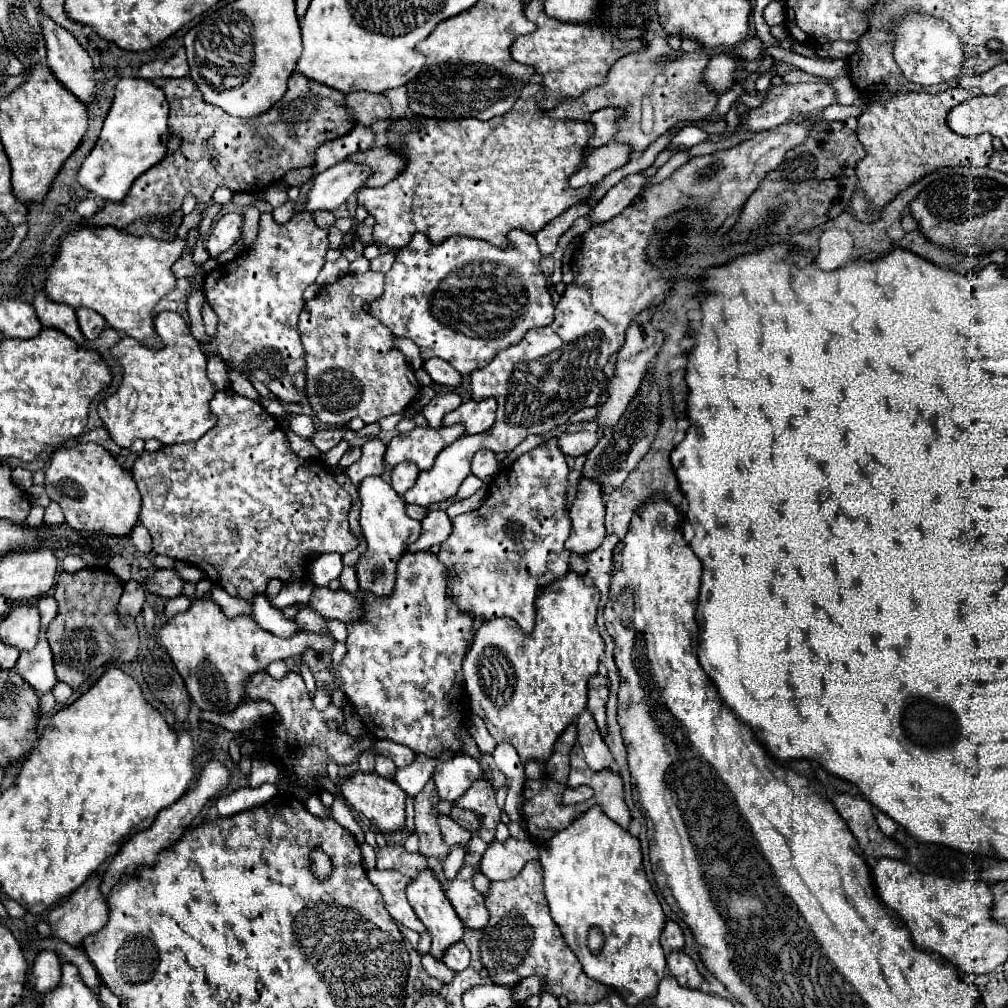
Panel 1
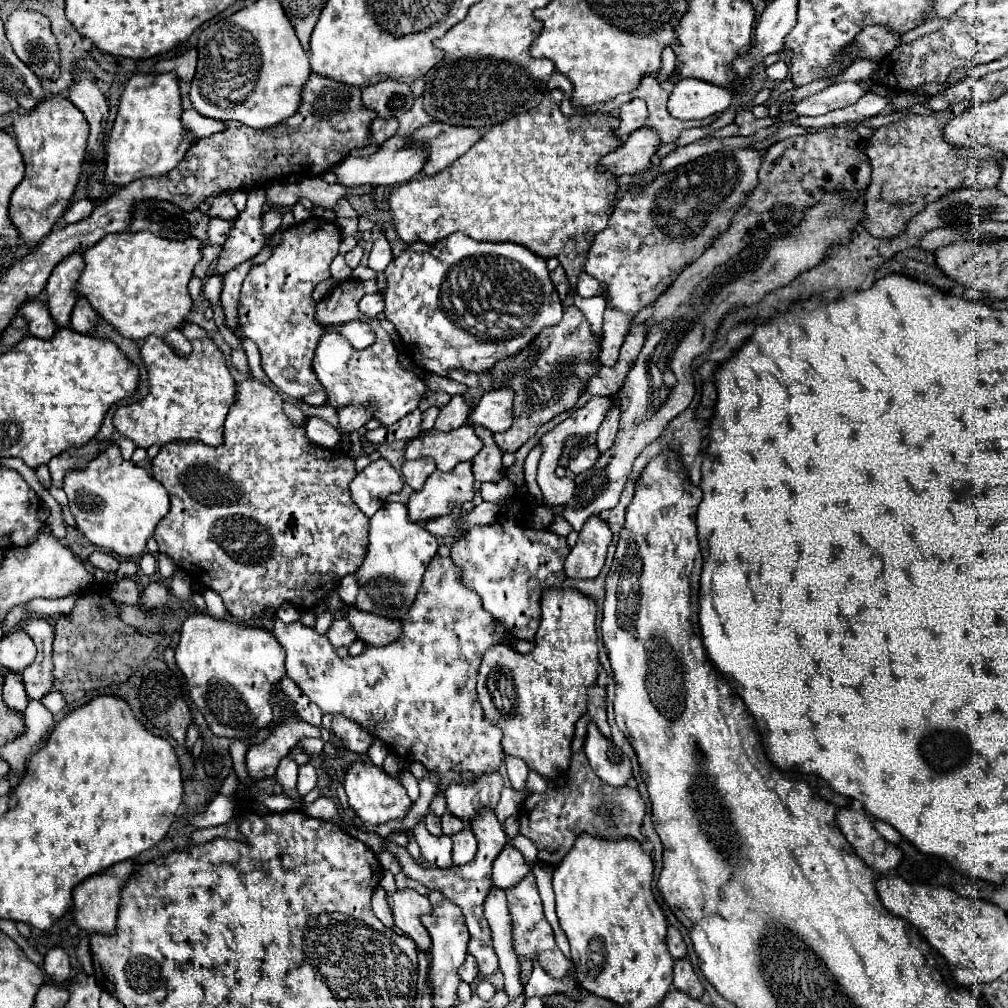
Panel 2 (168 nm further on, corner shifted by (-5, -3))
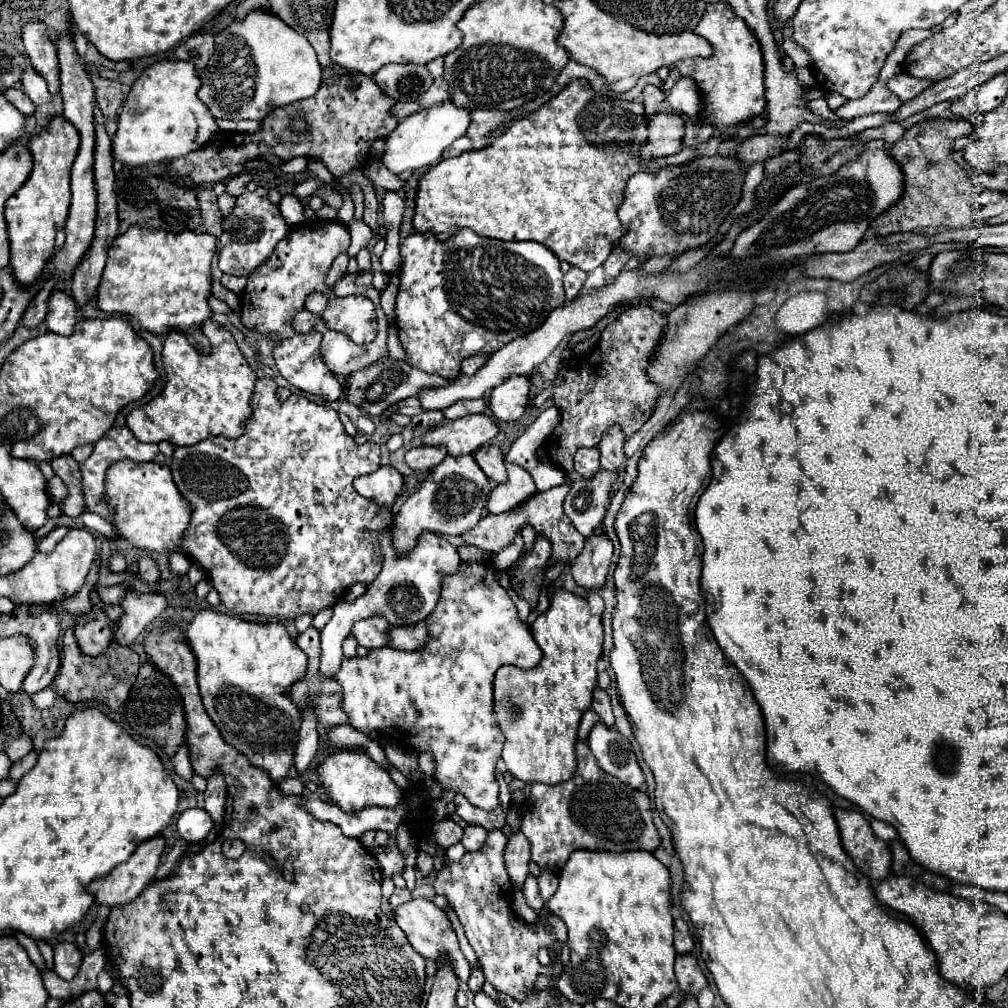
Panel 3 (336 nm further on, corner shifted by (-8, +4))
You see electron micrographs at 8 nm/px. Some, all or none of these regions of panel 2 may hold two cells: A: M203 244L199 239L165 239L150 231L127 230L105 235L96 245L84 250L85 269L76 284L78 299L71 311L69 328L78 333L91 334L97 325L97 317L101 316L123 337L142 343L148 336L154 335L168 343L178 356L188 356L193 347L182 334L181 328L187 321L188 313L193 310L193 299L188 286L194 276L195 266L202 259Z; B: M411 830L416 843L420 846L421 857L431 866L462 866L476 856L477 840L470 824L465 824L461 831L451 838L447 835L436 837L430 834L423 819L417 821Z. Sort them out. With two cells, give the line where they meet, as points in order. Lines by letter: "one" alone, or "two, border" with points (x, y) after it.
A: two, border (78, 296), (84, 297), (98, 316)
B: two, border (451, 838), (451, 858), (454, 865)

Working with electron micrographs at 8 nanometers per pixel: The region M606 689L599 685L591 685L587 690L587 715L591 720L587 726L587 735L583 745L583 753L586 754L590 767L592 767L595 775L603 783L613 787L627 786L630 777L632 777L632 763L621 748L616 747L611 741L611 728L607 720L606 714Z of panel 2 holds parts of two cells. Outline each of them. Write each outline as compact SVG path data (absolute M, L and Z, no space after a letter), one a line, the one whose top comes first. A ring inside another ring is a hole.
M591 685L587 690L587 715L590 716L593 723L596 723L598 730L602 735L611 739L611 728L606 714L606 689L599 685Z
M589 721L583 745L590 767L603 783L613 787L627 786L632 777L632 763L621 748L602 735L596 723Z

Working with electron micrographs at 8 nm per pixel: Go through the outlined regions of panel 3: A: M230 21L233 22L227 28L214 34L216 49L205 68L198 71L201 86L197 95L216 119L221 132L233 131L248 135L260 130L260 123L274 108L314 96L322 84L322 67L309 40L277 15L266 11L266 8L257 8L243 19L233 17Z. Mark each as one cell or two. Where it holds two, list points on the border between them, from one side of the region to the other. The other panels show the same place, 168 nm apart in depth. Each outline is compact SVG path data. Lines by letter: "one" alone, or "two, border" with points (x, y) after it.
A: two, border (216, 119), (247, 118), (256, 120), (259, 123)

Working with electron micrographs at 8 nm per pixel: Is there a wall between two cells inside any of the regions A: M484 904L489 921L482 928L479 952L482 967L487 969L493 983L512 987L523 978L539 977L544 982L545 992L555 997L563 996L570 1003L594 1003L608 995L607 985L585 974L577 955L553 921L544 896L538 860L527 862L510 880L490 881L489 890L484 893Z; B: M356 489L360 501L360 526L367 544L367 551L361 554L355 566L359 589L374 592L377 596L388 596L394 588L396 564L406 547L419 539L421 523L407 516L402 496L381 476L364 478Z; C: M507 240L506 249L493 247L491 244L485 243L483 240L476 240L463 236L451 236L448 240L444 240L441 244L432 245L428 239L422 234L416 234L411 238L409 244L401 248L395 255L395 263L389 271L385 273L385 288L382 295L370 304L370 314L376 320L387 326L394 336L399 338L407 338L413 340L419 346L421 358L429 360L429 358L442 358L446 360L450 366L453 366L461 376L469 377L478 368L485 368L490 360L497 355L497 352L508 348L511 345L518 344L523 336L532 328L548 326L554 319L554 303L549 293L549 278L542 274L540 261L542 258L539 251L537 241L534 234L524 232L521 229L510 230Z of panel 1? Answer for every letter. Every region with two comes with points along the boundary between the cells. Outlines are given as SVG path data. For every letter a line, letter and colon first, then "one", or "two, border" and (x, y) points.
A: one
B: one
C: one

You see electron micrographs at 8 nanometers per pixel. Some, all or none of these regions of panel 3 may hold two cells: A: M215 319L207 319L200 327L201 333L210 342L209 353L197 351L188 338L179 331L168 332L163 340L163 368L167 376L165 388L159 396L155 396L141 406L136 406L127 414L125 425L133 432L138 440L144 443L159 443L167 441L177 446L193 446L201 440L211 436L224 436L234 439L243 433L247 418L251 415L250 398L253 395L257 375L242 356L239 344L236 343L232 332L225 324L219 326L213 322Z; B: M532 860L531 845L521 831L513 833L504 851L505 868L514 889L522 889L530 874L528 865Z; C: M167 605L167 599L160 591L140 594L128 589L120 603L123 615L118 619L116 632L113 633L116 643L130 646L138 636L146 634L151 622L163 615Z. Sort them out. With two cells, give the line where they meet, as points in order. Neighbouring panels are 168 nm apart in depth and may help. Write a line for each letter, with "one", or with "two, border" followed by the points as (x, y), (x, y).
A: one
B: one
C: one

